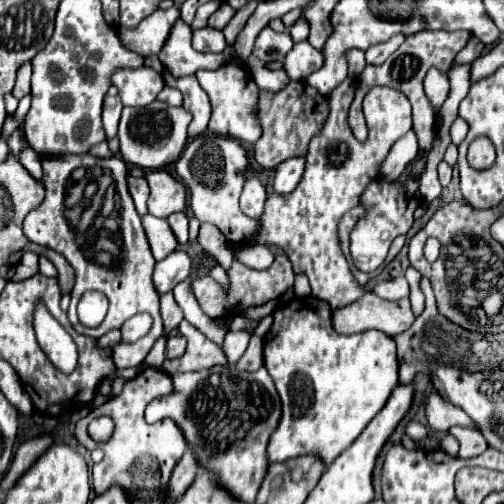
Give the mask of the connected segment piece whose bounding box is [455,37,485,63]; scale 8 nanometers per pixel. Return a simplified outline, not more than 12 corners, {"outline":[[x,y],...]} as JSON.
{"outline":[[475,37],[457,53],[457,63],[473,63],[483,53]]}

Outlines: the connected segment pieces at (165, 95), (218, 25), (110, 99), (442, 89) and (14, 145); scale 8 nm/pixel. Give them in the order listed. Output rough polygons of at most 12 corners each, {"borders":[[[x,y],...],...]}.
{"borders":[[[165,87],[159,101],[169,105],[181,105],[183,97],[173,87]],[[231,5],[209,17],[209,27],[223,29],[235,13]],[[117,89],[107,91],[103,103],[103,129],[107,139],[117,135],[123,105]],[[432,67],[423,87],[435,111],[449,95],[447,75]],[[15,129],[9,139],[11,155],[19,157],[25,149],[23,129]]]}

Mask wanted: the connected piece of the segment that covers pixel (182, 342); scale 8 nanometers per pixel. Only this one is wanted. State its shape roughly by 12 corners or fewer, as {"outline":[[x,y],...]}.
{"outline":[[182,337],[167,339],[167,357],[185,353],[187,341]]}

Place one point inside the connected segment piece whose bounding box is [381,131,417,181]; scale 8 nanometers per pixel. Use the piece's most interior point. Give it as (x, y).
(404, 151)

